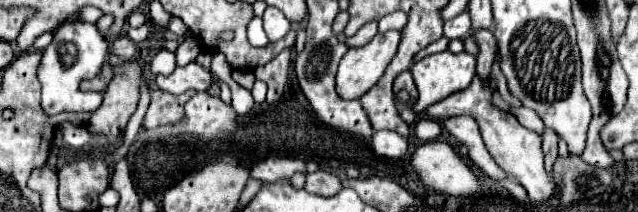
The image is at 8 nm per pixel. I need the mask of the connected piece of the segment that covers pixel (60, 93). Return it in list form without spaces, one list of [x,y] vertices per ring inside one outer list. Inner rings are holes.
[[[75,18],[67,20],[63,26],[57,26],[51,44],[43,50],[43,60],[41,60],[43,66],[39,66],[39,80],[43,86],[43,96],[41,96],[43,110],[49,114],[59,114],[65,110],[95,112],[103,102],[103,94],[81,92],[79,82],[83,78],[97,76],[105,60],[107,60],[107,40],[97,30],[95,24],[81,22],[79,18]]]

